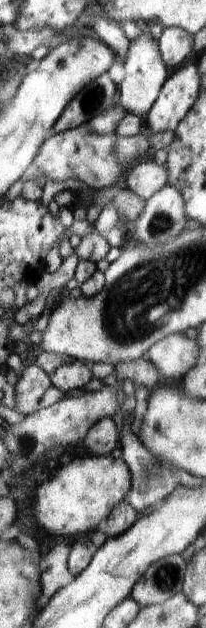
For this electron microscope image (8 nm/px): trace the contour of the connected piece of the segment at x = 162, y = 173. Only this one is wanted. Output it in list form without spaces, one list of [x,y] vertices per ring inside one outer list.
[[[154,161],[134,164],[128,171],[128,188],[142,200],[147,201],[167,185],[165,166]]]

